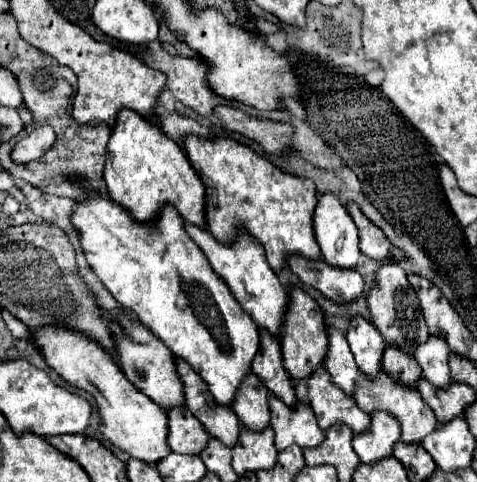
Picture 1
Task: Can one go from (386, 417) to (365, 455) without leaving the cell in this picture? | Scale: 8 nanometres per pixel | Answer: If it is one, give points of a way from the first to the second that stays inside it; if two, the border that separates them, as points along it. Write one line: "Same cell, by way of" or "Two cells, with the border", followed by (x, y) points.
Same cell, by way of (378, 424), (373, 449)

